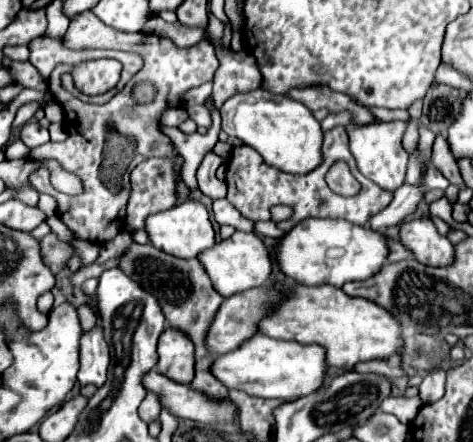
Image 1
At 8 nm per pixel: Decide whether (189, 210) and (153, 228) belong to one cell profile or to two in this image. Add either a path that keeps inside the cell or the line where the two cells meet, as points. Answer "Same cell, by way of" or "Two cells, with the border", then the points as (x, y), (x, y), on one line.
Same cell, by way of (172, 226)

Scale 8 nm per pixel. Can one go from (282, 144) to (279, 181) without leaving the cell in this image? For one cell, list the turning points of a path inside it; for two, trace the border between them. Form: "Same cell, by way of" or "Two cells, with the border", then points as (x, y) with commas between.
Two cells, with the border (255, 149), (258, 155), (261, 155), (262, 159), (273, 168), (298, 175), (308, 172)

